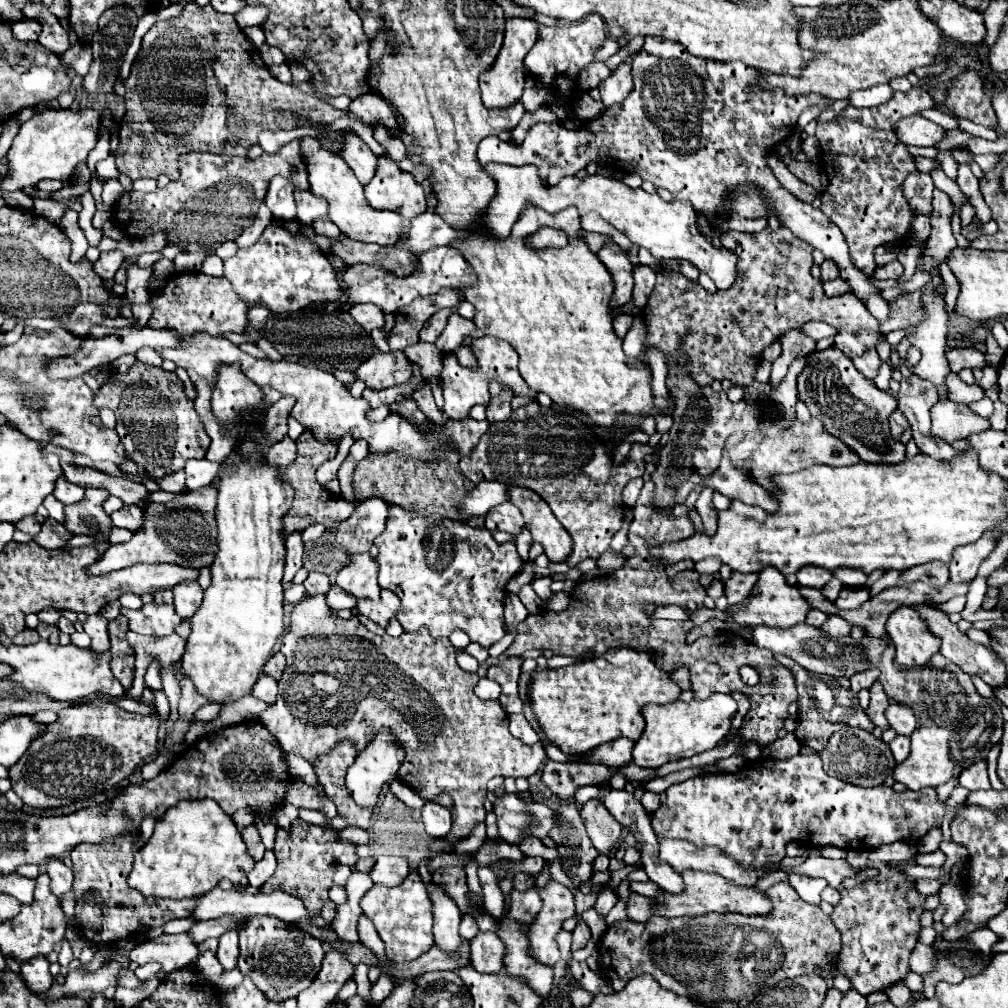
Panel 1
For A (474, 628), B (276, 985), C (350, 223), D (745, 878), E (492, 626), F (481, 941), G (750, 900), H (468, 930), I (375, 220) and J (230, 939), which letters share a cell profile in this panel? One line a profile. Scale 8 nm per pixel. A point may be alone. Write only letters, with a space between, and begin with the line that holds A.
A E
B
C I
D
F
G
H
J

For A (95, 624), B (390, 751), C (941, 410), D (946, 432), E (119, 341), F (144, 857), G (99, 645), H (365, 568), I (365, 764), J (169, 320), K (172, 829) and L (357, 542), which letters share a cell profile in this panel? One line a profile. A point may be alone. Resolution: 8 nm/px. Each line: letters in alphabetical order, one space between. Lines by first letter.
A G
B I
C D
E
F K
H
J
L

